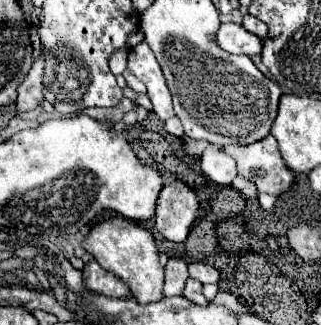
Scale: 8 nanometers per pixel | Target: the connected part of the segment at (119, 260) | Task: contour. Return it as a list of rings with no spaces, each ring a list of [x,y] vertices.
[[[112,217],[92,227],[92,231],[84,239],[84,249],[94,255],[94,259],[120,277],[128,287],[132,297],[138,303],[154,303],[162,299],[162,285],[164,285],[164,269],[158,263],[158,249],[154,243],[154,237],[148,229],[124,219],[124,217]]]

